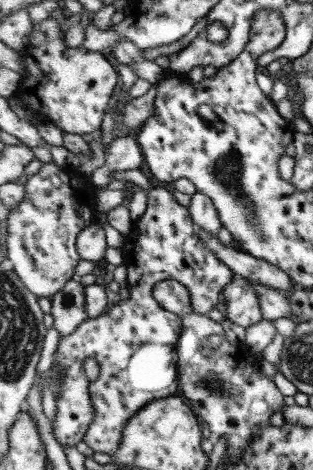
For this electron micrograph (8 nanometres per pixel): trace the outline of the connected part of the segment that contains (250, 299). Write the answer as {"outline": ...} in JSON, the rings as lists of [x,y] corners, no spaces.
{"outline":[[[234,276],[232,282],[224,287],[226,318],[245,329],[265,319],[256,293],[259,284],[247,277]]]}

